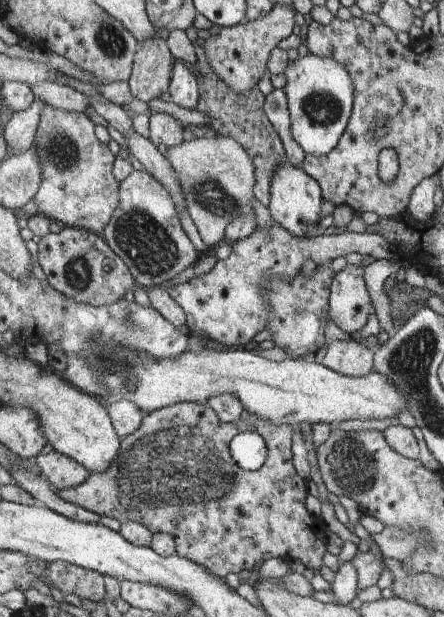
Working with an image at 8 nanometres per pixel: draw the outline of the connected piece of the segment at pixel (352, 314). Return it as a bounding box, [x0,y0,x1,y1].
[329,263,374,334]

